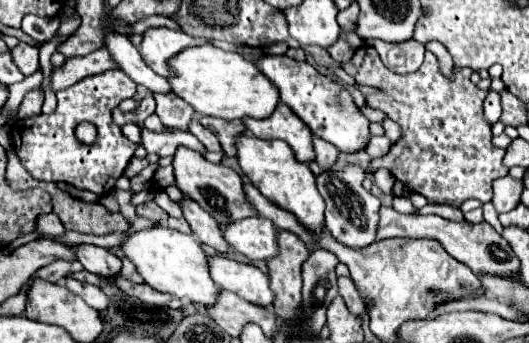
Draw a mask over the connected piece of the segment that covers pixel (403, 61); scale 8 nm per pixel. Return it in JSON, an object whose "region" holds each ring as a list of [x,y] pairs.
{"region":[[[413,38],[399,44],[389,44],[381,40],[369,40],[367,44],[373,46],[379,52],[383,64],[397,74],[415,72],[421,66],[425,54],[425,46]]]}

